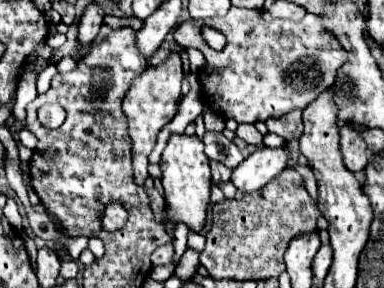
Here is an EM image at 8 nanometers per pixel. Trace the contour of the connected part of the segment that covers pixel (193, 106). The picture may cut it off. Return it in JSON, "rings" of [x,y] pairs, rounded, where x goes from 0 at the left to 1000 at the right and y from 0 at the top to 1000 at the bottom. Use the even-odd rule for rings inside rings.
{"rings":[[[495,306],[490,333],[474,340],[474,354],[469,354],[469,368],[464,368],[464,396],[453,403],[453,417],[438,424],[438,431],[417,451],[417,465],[411,465],[411,493],[406,493],[406,507],[401,507],[401,521],[396,521],[396,535],[391,535],[391,569],[396,569],[396,576],[411,576],[411,569],[417,569],[417,542],[422,542],[422,521],[427,521],[432,493],[438,493],[438,465],[443,465],[443,458],[479,458],[479,444],[490,438],[490,424],[510,417],[510,403],[516,403],[521,389],[526,389],[521,326],[516,326],[510,306]]]}

